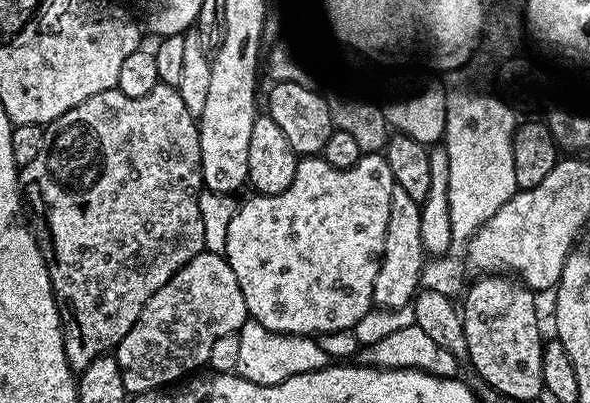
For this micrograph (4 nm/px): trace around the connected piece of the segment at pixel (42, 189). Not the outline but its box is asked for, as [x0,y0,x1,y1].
[19,83,206,371]

